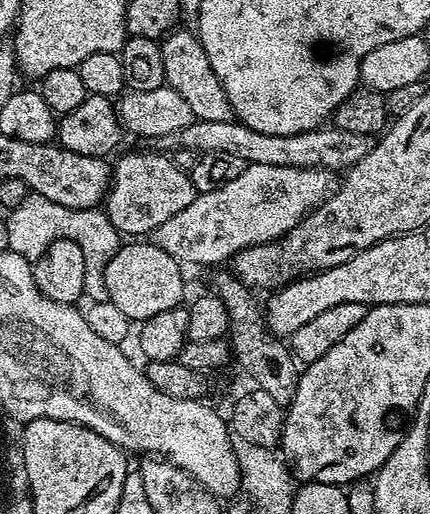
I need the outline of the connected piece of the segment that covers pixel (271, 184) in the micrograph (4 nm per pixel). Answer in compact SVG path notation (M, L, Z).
M250 163L229 184L221 184L215 190L204 190L196 193L193 204L177 212L170 220L165 220L156 230L151 231L149 241L161 252L169 252L180 264L192 262L195 266L215 266L218 262L232 259L249 246L274 242L282 239L284 234L302 222L316 206L327 201L328 194L335 189L337 178L332 171L319 168L301 168L300 166L278 166L277 164Z

